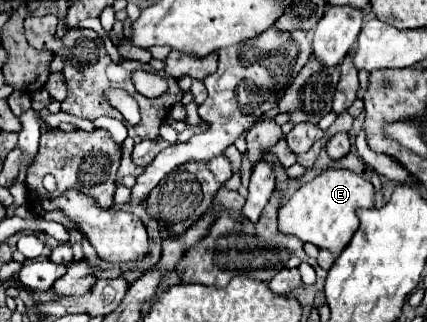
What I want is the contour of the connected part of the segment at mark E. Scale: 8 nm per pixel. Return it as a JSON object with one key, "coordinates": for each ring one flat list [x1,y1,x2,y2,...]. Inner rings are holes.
{"coordinates":[[328,168,290,196,278,212,278,228,284,234,292,234,302,242,312,242,314,246,326,248,338,256,358,228,356,210,370,206,374,206,374,188,366,178,352,170]]}

